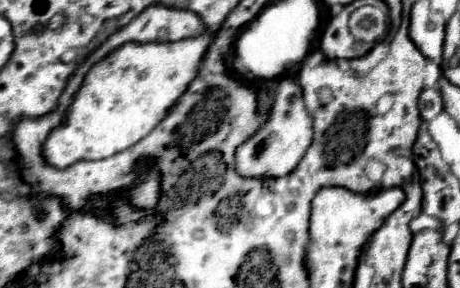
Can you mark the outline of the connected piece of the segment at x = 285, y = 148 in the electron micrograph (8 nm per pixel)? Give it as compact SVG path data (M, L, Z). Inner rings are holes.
M283 79L277 89L277 101L271 107L267 123L235 151L235 171L243 179L277 179L289 175L305 155L313 139L313 119L305 109L301 87L293 79Z

